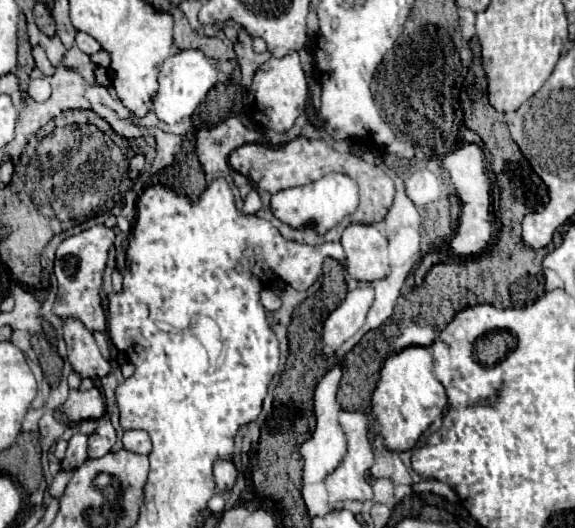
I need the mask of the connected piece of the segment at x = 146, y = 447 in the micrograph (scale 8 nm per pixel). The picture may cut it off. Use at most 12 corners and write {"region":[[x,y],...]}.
{"region":[[144,430],[124,432],[126,450],[150,454],[150,436]]}

